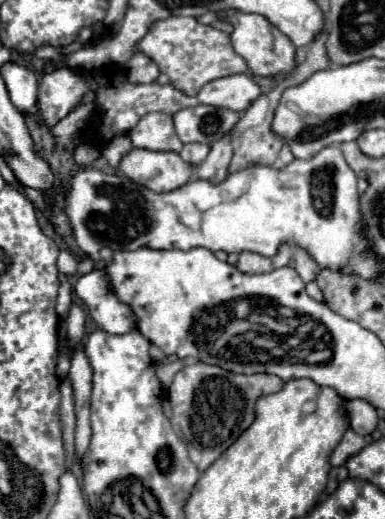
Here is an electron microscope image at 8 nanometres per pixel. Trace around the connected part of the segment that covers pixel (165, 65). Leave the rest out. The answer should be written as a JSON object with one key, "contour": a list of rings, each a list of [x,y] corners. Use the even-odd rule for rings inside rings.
{"contour":[[[170,16],[156,22],[150,32],[138,42],[138,50],[158,64],[160,72],[170,78],[170,84],[174,88],[180,88],[190,96],[212,80],[248,72],[244,60],[234,52],[228,34],[214,30],[212,26],[202,26],[196,22],[196,18]]]}

